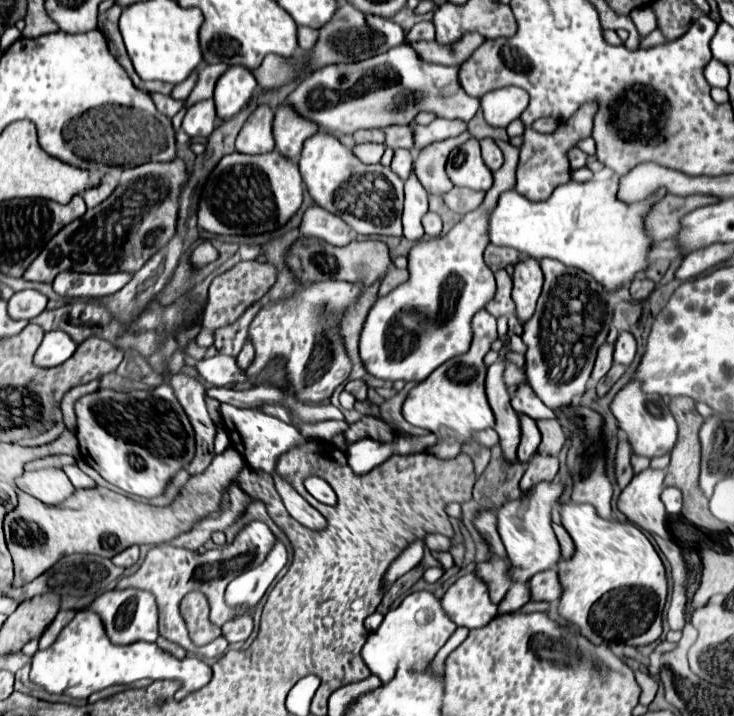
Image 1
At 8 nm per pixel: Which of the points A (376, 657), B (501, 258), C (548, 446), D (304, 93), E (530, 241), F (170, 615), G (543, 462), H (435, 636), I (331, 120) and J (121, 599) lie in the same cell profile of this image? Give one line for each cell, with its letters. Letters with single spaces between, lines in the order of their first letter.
A H
B
C
D I
E
F
G
J

